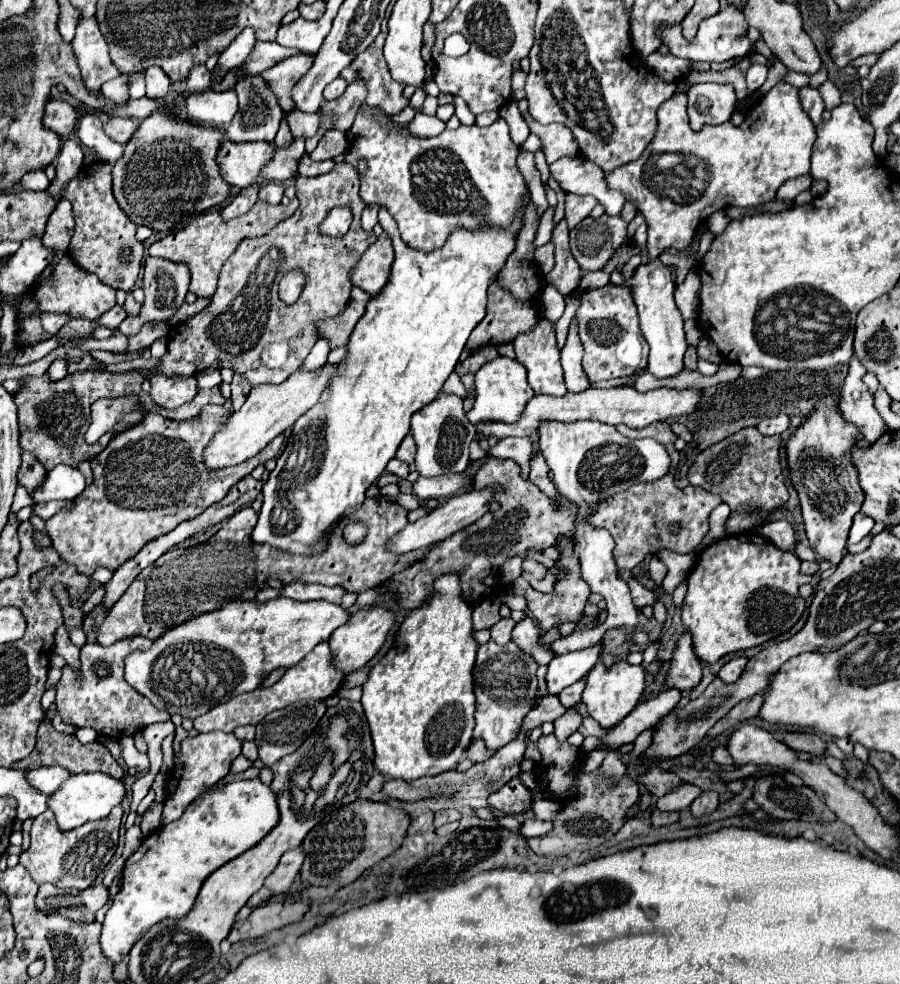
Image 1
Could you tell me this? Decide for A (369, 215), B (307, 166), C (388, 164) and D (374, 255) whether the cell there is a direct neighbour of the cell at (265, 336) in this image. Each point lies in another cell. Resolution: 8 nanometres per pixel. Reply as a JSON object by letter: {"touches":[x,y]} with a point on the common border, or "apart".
{"A":{"touches":[361,223]},"B":{"touches":[317,175]},"C":{"touches":[359,192]},"D":{"touches":[358,260]}}

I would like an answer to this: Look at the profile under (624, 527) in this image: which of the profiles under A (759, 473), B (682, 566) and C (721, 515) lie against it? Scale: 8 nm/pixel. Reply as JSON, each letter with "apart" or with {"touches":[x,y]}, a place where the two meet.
{"A":{"touches":[709,490]},"B":{"touches":[673,551]},"C":{"touches":[708,518]}}

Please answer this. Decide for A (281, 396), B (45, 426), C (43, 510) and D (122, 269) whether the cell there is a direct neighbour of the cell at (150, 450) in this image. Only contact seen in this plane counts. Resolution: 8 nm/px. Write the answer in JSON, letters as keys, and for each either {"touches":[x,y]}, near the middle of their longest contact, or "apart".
{"A":{"touches":[209,443]},"B":{"touches":[124,428]},"C":{"touches":[60,510]},"D":"apart"}

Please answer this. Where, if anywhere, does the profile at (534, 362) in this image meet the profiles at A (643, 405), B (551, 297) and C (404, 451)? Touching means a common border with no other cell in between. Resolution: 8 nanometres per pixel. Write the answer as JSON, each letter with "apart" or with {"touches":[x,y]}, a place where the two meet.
{"A":{"touches":[550,395]},"B":{"touches":[547,319]},"C":"apart"}

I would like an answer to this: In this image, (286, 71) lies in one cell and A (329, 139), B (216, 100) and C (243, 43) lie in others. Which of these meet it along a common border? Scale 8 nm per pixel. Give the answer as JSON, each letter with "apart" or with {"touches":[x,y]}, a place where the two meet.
{"A":"apart","B":"apart","C":"apart"}

